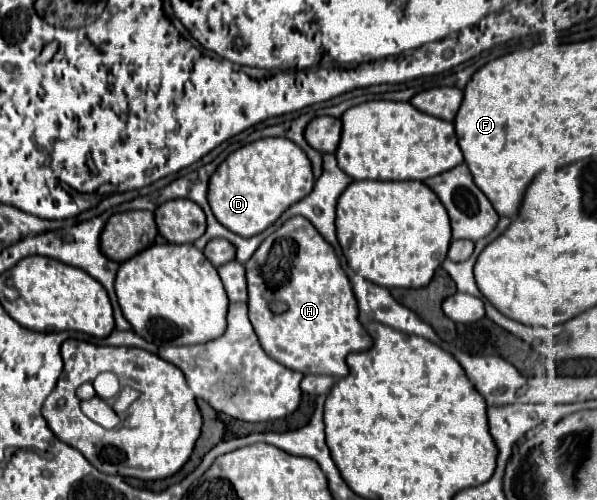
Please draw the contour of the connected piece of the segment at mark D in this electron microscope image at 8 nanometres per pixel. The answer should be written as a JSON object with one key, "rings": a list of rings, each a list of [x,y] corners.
{"rings":[[[264,138],[232,152],[212,174],[208,202],[222,226],[250,238],[272,226],[292,204],[300,202],[314,186],[312,164],[300,146],[288,138]]]}

